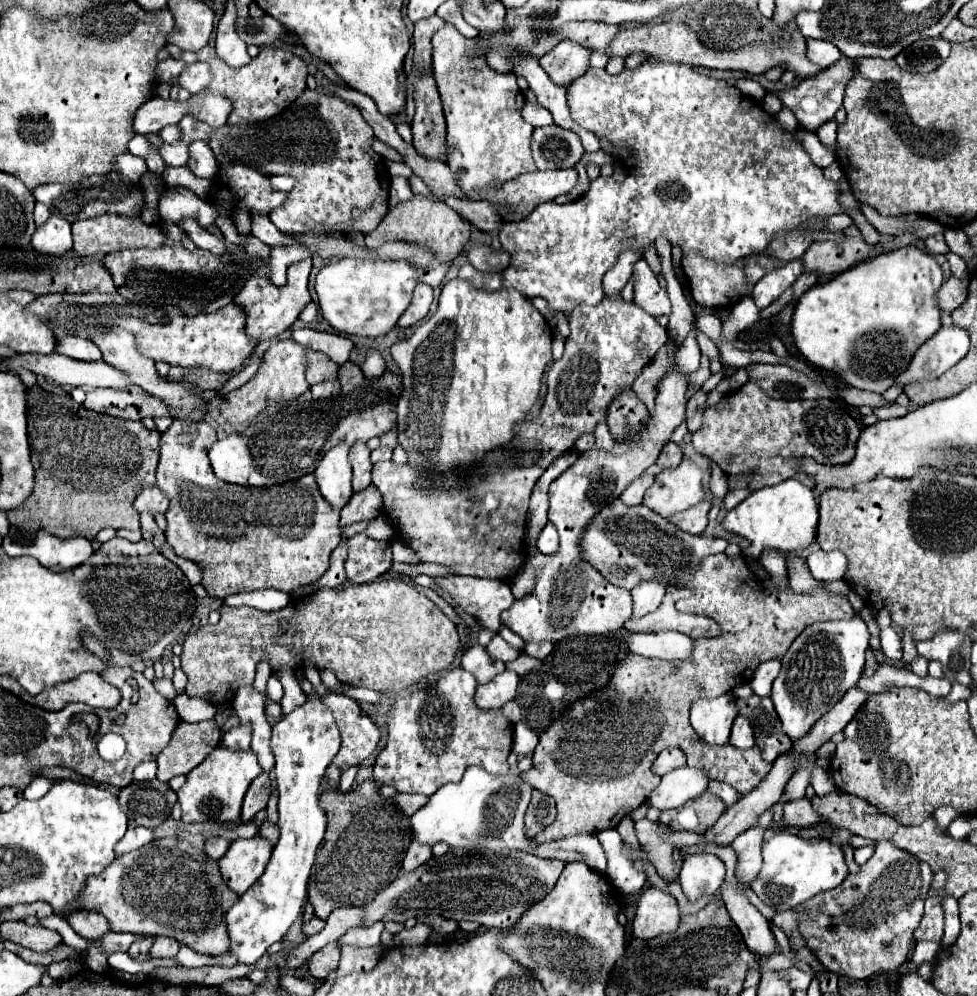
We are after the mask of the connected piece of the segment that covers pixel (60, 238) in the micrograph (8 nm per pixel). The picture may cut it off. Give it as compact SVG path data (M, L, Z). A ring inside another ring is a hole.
M52 215L44 225L36 229L32 247L42 255L64 255L72 249L70 223L58 215Z

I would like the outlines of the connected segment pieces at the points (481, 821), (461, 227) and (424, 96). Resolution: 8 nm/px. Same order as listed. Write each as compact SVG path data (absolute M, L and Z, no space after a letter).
M468 767L462 781L440 787L428 803L410 817L412 837L422 845L448 843L450 849L518 849L530 853L532 839L524 833L524 817L532 787L518 775L496 777L480 767Z
M414 195L410 201L398 203L386 213L382 223L372 233L366 235L366 247L378 249L386 241L420 243L420 247L428 247L428 251L432 251L436 259L440 259L440 263L452 263L454 259L460 257L468 239L470 223L464 217L460 217L452 207L424 195Z
M432 69L416 79L416 113L412 119L414 149L430 159L444 161L446 121Z

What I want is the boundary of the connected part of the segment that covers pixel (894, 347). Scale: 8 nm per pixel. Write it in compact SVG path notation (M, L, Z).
M908 245L908 247L902 247L902 249L894 249L894 251L890 251L890 253L876 255L876 257L872 257L872 259L862 261L862 263L854 265L852 269L848 269L848 271L832 277L832 279L826 281L824 285L816 285L816 287L808 289L808 291L798 299L798 303L796 303L796 307L794 307L794 313L792 313L792 337L794 337L794 343L796 343L796 347L800 349L800 353L802 353L810 363L814 363L814 365L820 367L820 369L826 369L826 371L832 371L832 373L840 375L840 377L842 377L848 385L852 385L852 387L858 387L858 389L878 387L878 383L880 383L882 387L884 387L884 383L886 383L886 387L890 387L890 385L894 383L896 375L902 373L904 367L910 363L910 359L912 359L912 355L916 353L916 349L918 349L922 343L926 343L926 341L940 329L940 309L938 309L938 305L936 305L936 293L938 293L942 281L944 281L944 275L942 275L940 263L938 263L928 251L924 251L924 249L920 249L920 247Z

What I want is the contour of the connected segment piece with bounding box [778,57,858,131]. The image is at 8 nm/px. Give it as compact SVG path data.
M842 57L838 63L834 63L832 67L820 71L818 75L810 77L810 79L802 79L798 87L794 89L788 89L788 91L782 91L778 93L782 103L796 115L798 123L808 129L808 131L816 131L822 123L834 119L836 111L842 107L842 97L844 97L844 91L846 91L846 85L854 73L858 65L858 59L848 59L848 57Z

